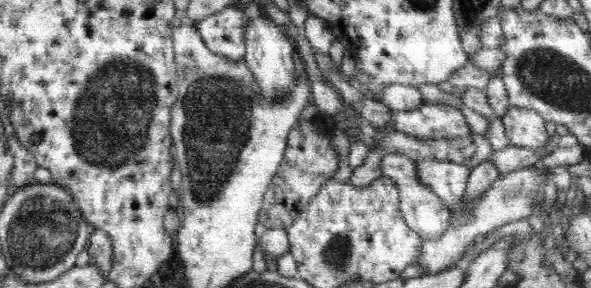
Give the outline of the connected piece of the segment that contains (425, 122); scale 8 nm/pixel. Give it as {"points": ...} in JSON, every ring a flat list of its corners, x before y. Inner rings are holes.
{"points":[[428,102,420,109,392,110,392,128,420,139,461,139,471,135,470,125,460,109]]}

